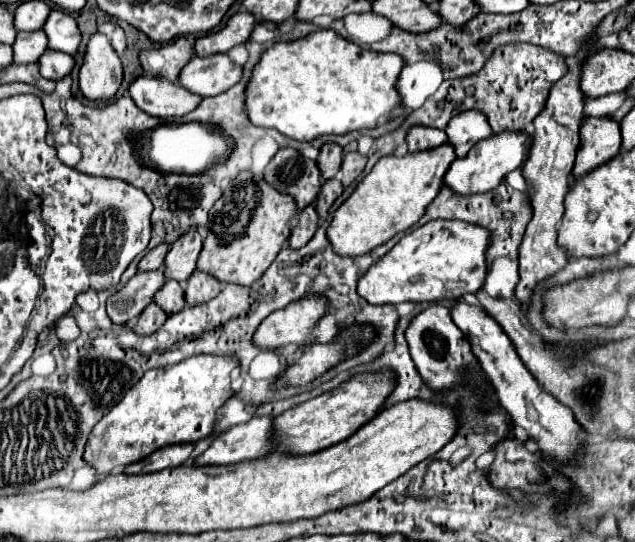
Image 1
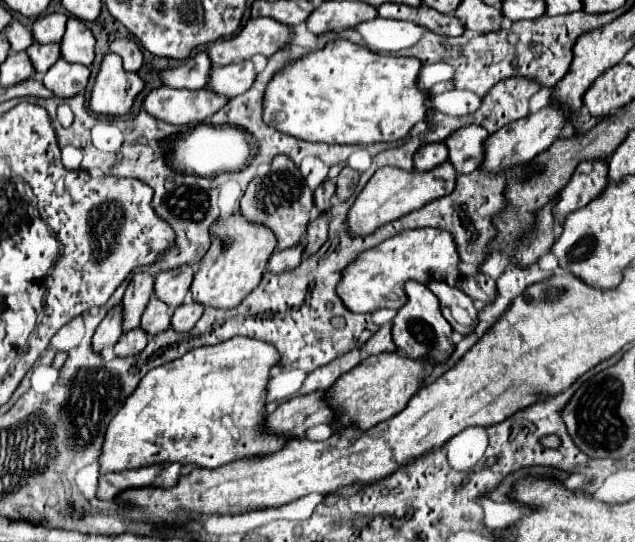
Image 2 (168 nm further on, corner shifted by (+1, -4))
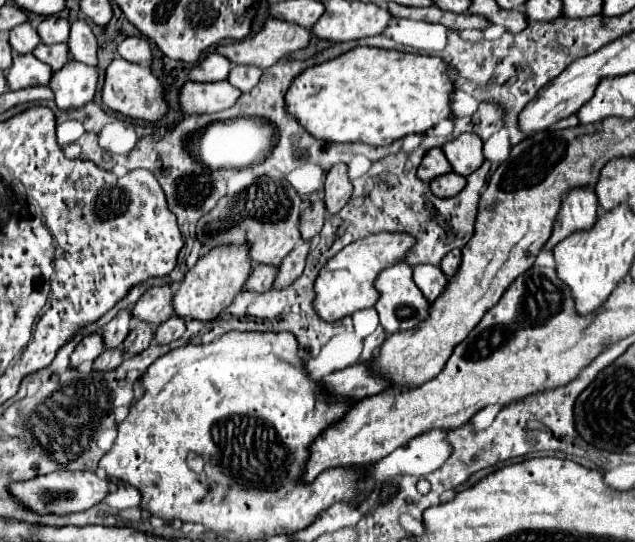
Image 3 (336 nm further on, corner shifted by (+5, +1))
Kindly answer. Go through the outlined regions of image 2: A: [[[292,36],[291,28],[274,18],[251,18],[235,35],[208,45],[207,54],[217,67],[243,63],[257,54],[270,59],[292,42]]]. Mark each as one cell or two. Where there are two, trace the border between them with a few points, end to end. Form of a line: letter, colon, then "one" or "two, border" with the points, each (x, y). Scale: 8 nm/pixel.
A: one

